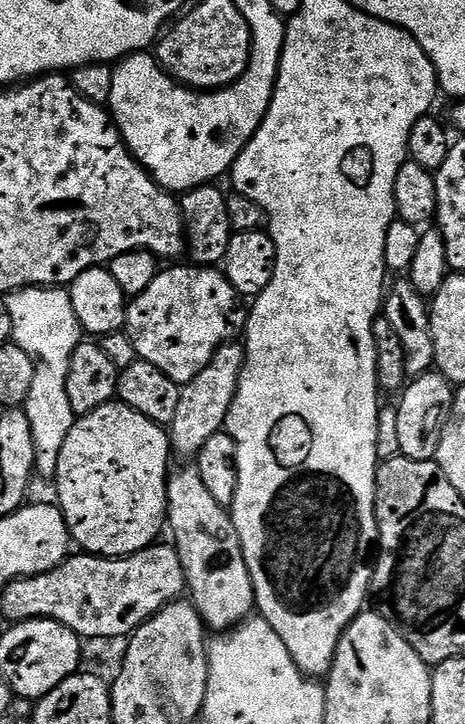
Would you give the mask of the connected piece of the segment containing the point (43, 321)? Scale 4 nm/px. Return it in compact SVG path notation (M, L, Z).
M63 287L22 288L18 292L7 293L6 299L10 319L14 322L12 340L19 348L26 350L36 364L34 383L30 385L30 394L22 405L33 431L35 471L52 478L56 474L62 442L66 442L66 434L70 434L78 419L70 406L70 398L66 398L66 374L70 370L74 350L82 343L82 329L74 314L72 297Z

